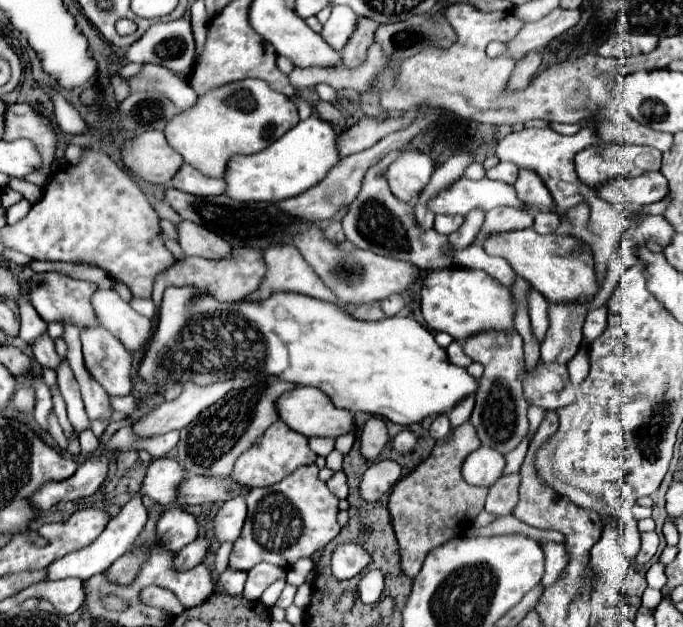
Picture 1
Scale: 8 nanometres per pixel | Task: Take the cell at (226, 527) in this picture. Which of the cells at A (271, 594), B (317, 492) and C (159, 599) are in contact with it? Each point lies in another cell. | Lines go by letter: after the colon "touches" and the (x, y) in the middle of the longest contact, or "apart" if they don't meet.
A: apart
B: touches (244, 519)
C: apart

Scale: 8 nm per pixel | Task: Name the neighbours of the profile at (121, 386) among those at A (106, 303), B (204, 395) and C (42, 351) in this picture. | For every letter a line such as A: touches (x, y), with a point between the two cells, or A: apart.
A: touches (114, 336)
B: apart
C: apart

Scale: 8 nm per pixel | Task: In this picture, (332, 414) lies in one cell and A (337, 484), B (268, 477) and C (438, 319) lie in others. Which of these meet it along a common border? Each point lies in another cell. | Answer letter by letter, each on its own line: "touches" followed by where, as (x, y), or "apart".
A: apart
B: touches (293, 429)
C: apart

